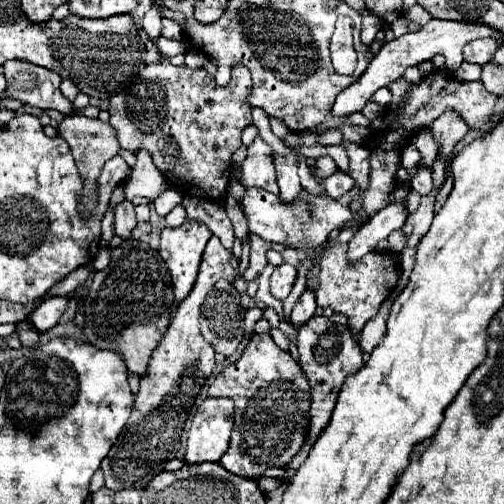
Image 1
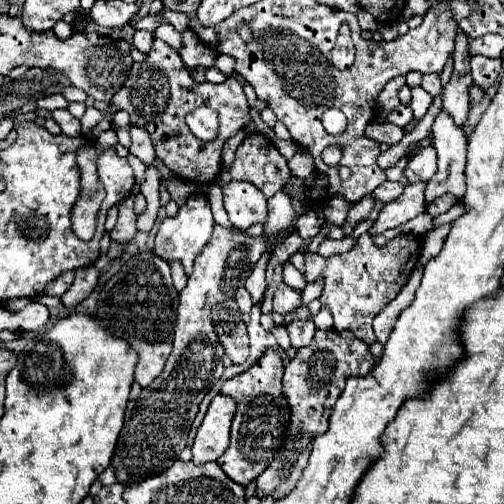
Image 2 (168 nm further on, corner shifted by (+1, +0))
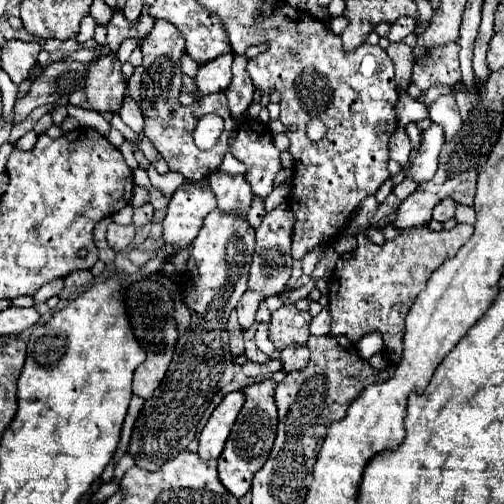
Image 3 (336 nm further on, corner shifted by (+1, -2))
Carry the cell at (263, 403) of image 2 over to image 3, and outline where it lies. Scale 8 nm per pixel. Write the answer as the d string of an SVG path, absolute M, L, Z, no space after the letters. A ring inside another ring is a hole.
M264 379L260 383L254 383L250 387L240 389L246 397L246 403L230 431L230 437L226 441L226 447L218 459L218 475L222 485L232 491L234 497L242 497L250 485L252 485L252 477L254 473L266 463L274 439L276 439L276 423L278 423L278 409L274 403L274 389L276 383L272 379Z

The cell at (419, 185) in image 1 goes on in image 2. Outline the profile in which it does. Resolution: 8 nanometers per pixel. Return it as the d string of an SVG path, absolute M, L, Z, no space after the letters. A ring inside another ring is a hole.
M432 145L418 149L418 153L408 161L404 169L404 177L408 183L428 181L436 173L436 149Z

